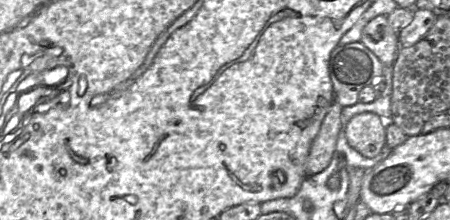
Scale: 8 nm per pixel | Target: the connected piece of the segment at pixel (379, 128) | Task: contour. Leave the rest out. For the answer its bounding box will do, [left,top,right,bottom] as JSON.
[345,112,386,157]

